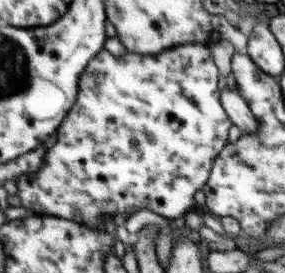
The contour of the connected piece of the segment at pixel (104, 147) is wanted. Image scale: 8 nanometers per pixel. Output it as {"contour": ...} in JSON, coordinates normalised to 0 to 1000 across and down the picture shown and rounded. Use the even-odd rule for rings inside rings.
{"contour":[[[723,161],[635,165],[614,172],[614,179],[586,179],[565,187],[565,194],[516,201],[449,187],[432,209],[411,209],[404,198],[361,179],[312,231],[284,282],[277,348],[256,392],[242,403],[235,436],[225,440],[225,451],[214,451],[211,473],[193,491],[200,531],[186,531],[168,546],[161,604],[137,630],[98,637],[56,663],[74,758],[119,773],[137,788],[172,784],[172,791],[267,810],[326,839],[361,835],[365,817],[396,806],[407,788],[449,780],[449,773],[463,773],[456,788],[467,788],[474,777],[502,769],[502,762],[530,769],[586,806],[646,795],[663,780],[670,758],[684,751],[681,707],[719,685],[758,575],[782,557],[793,527],[804,531],[804,473],[811,473],[814,443],[775,385],[768,304],[761,297],[768,297],[768,260],[754,223],[747,223],[740,172]]]}

